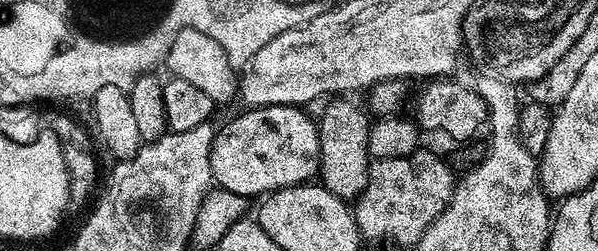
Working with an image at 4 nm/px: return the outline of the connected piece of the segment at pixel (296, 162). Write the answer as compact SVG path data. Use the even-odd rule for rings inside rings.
M260 105L239 113L232 121L218 126L211 144L211 176L218 188L233 195L259 199L277 189L310 182L319 171L319 127L306 117L302 108L293 105Z

